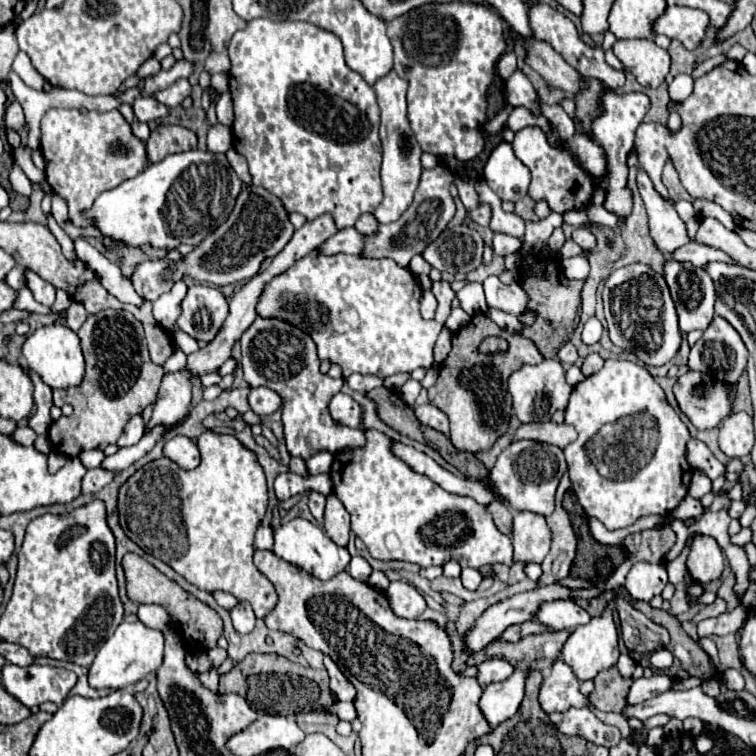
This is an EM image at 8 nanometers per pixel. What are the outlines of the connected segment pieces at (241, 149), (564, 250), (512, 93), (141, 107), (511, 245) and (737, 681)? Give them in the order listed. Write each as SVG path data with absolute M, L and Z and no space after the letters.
M253 19L247 23L245 29L237 31L229 43L229 57L231 57L231 73L229 73L229 91L235 103L235 121L233 121L233 147L237 153L243 153L249 165L251 173L251 183L265 187L273 195L277 195L287 211L297 211L305 215L309 221L317 219L323 213L335 215L335 221L339 223L339 229L353 227L357 217L361 213L373 213L381 199L383 199L383 189L381 189L381 179L379 179L379 105L375 99L375 91L371 85L363 81L363 77L355 71L351 71L345 63L343 57L343 45L341 39L335 33L323 31L311 23L305 21L269 21L269 19Z
M567 239L565 245L559 249L559 257L561 257L561 259L569 259L569 257L581 255L581 253L583 253L583 249L581 249L573 239Z
M515 71L515 73L507 79L505 97L507 97L507 103L509 103L511 107L525 107L525 109L529 109L533 115L541 115L539 105L535 103L535 89L533 89L533 85L529 83L529 79L527 79L521 71Z
M137 97L133 101L133 113L139 121L155 121L159 117L167 115L167 107L163 103L159 103L155 97Z
M493 233L493 251L495 255L509 255L517 253L521 249L521 241L517 237L505 235L505 233Z
M727 669L725 675L723 675L723 683L727 685L727 689L733 689L733 691L741 691L743 689L743 677L739 671L735 669Z

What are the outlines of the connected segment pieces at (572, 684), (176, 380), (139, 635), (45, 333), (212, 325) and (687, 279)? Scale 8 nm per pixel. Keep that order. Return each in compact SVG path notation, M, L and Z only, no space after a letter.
M561 659L553 663L551 675L543 681L539 701L545 713L563 713L571 707L587 705L587 697L579 691L579 679L571 671L571 667L567 667L567 663L563 663Z
M177 371L163 377L157 401L153 405L153 415L147 423L147 431L157 425L171 429L189 415L191 409L191 381L185 371Z
M127 615L113 633L113 637L109 637L99 649L93 665L89 667L89 685L95 689L123 689L145 679L149 673L155 673L161 663L163 633L143 625L137 615Z
M47 325L37 331L33 331L25 345L23 345L23 355L31 371L41 375L41 379L51 387L51 389L67 389L75 387L83 381L85 375L85 361L79 345L79 337L75 331L71 331L67 325Z
M193 285L181 303L181 317L177 321L179 329L195 337L197 341L213 341L223 321L229 315L229 305L217 287Z
M667 261L665 263L665 279L667 279L667 285L671 289L671 297L675 301L675 307L677 307L681 333L689 333L695 329L705 331L715 315L715 311L713 311L715 289L713 289L713 283L711 283L711 277L707 275L707 271L703 271L703 267L691 265L691 263Z

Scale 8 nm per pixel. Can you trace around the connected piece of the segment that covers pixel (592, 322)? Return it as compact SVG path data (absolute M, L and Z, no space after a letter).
M589 319L585 325L583 325L583 333L581 333L581 339L585 345L595 345L599 343L601 339L601 333L603 333L603 327L599 323L599 319Z

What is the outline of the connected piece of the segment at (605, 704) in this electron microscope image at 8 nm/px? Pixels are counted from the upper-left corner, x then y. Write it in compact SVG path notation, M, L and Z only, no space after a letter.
M609 667L595 677L595 691L589 695L589 701L601 711L617 711L617 705L627 701L627 693L633 679L623 679L617 667Z

